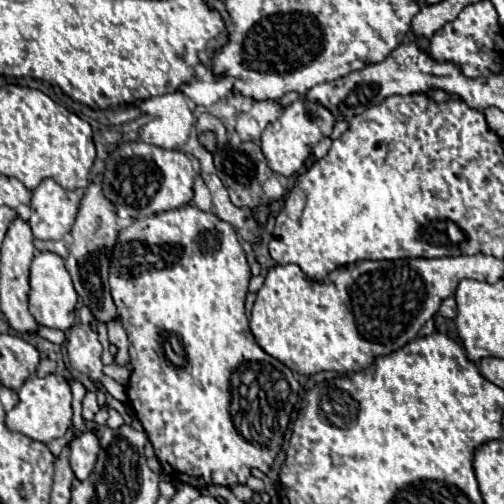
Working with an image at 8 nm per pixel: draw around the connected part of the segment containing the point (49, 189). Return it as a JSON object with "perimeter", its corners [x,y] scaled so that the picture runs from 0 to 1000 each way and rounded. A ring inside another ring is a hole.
{"perimeter":[[[85,355],[77,371],[62,379],[58,411],[65,466],[73,474],[121,474],[145,450],[157,419],[157,391],[149,379],[125,375],[105,355]]]}

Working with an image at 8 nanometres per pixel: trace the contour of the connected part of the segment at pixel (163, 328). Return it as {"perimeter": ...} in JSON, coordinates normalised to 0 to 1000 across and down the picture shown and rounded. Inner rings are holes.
{"perimeter":[[[367,407],[367,411],[343,415],[343,419],[327,419],[327,423],[315,423],[304,431],[264,438],[256,450],[248,450],[232,466],[232,482],[224,490],[224,506],[220,506],[220,522],[216,522],[220,589],[232,605],[232,633],[240,637],[244,653],[252,657],[252,669],[256,669],[256,716],[264,724],[248,780],[256,788],[256,800],[260,800],[268,823],[284,839],[284,851],[308,891],[308,903],[319,919],[323,938],[343,954],[371,958],[391,970],[407,970],[415,962],[446,962],[446,966],[458,966],[470,958],[482,962],[502,927],[518,931],[522,938],[534,938],[542,915],[558,899],[558,887],[565,875],[565,855],[573,843],[573,823],[581,815],[581,804],[593,792],[597,764],[581,748],[577,732],[569,724],[562,724],[558,716],[550,716],[546,708],[530,704],[506,681],[506,669],[494,653],[494,637],[490,637],[486,605],[482,605],[494,554],[498,554],[498,538],[494,538],[490,514],[486,514],[486,498],[470,474],[470,462],[462,458],[462,450],[450,438],[435,435],[427,423],[399,419],[383,407]],[[300,502],[304,502],[308,518],[296,518]]]}

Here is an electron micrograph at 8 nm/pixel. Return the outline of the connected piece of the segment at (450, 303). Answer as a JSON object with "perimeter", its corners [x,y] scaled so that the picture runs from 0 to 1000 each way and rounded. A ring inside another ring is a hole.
{"perimeter":[[[887,589],[887,593],[875,601],[871,625],[891,629],[891,633],[903,633],[903,629],[907,629],[907,605],[903,605],[903,589]]]}

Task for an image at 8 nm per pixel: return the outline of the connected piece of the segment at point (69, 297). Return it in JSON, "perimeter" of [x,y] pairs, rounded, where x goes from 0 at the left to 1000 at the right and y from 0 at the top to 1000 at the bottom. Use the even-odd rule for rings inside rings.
{"perimeter":[[[81,498],[69,506],[62,522],[62,550],[58,550],[58,621],[69,629],[77,645],[93,645],[105,653],[133,657],[149,637],[149,605],[153,581],[145,573],[145,558],[137,538],[129,534],[129,518],[101,498]]]}

